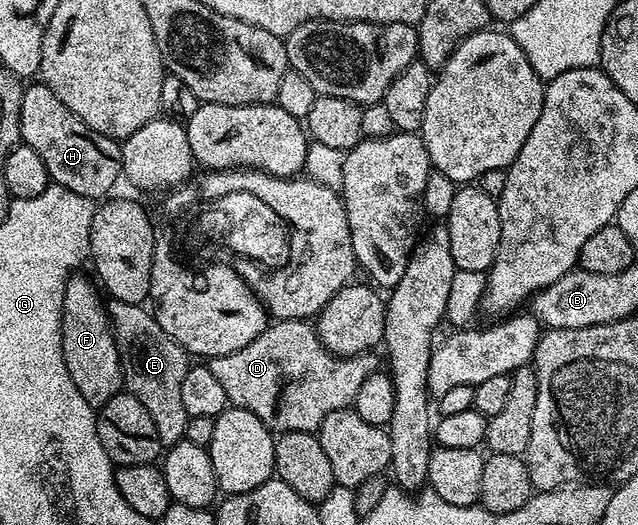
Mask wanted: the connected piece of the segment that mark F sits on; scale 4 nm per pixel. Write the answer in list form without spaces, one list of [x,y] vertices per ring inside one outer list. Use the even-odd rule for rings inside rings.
[[[80,274],[69,275],[64,281],[62,358],[66,358],[66,370],[70,370],[74,386],[78,386],[78,394],[82,394],[88,404],[99,406],[110,402],[110,398],[122,390],[124,375],[105,301],[100,301],[101,293],[91,279],[88,281],[86,277],[76,275]]]

